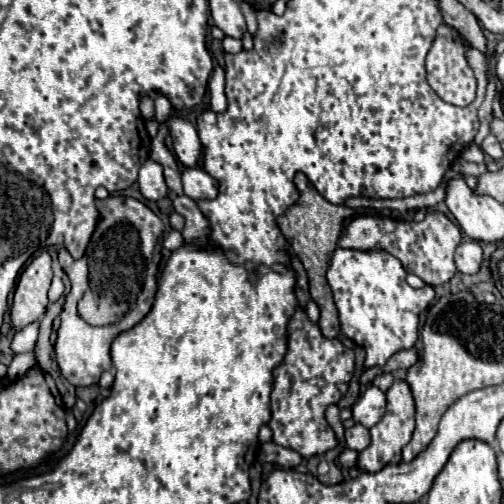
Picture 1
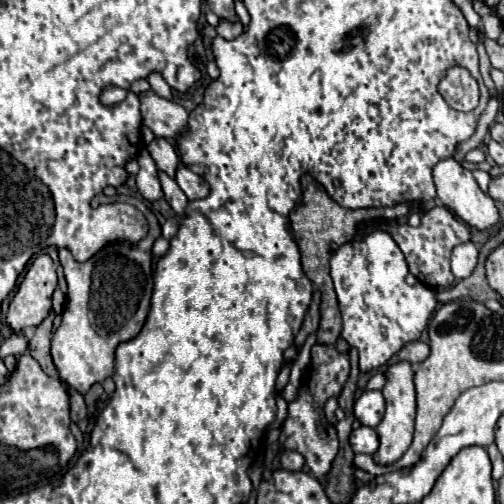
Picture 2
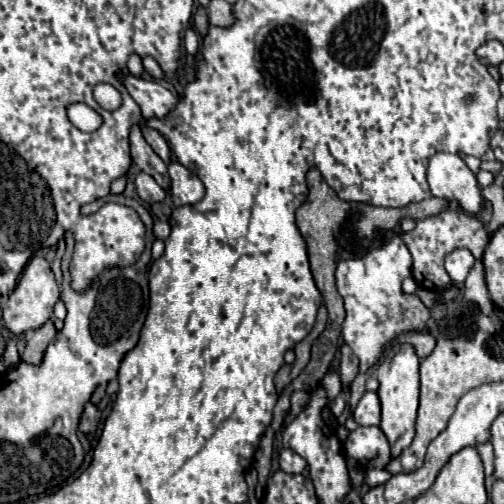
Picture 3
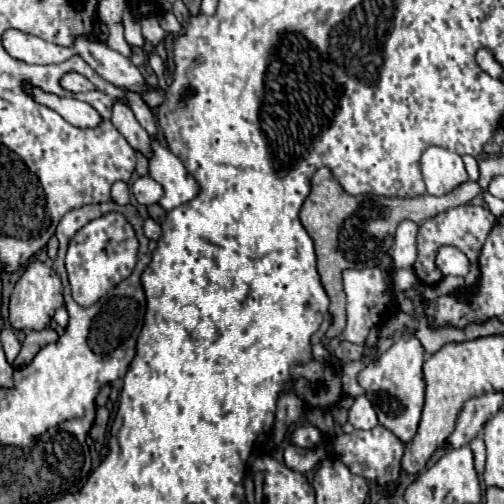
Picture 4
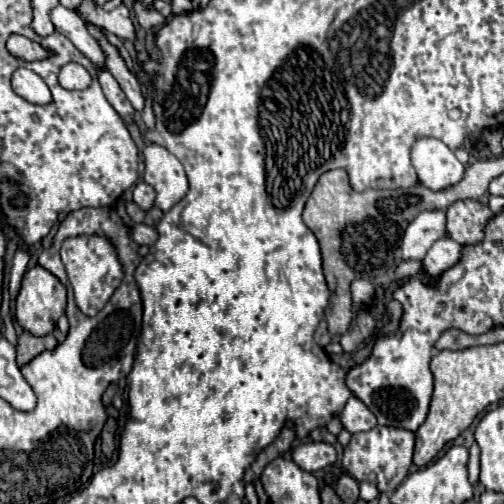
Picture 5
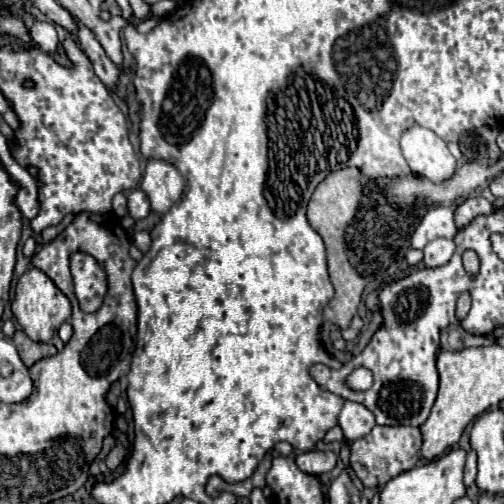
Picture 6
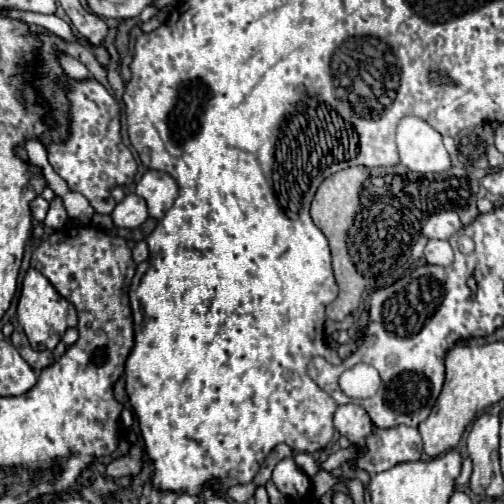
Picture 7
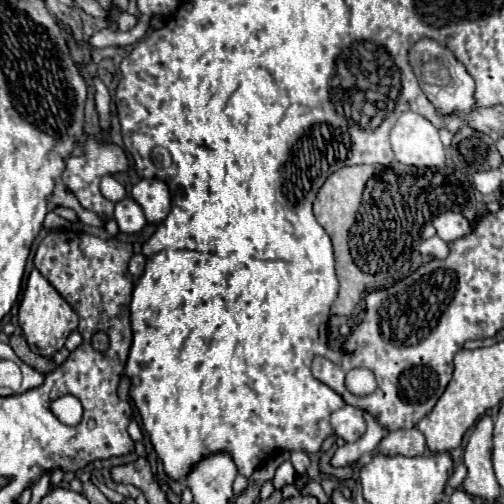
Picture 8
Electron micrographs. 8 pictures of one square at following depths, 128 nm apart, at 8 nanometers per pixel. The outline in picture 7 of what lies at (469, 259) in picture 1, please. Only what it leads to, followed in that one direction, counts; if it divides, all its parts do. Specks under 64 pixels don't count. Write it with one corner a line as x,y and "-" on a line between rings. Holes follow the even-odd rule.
428,240
426,248
424,248
424,258
428,264
448,266
454,258
454,252
452,252
448,240

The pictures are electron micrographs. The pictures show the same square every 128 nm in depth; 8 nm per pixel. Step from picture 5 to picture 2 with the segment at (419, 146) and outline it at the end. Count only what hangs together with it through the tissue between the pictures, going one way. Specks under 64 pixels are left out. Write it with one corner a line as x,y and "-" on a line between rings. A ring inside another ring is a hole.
444,158
440,160
434,170
432,170
432,176
434,176
434,184
436,184
436,192
438,192
438,198
442,200
442,204
452,210
458,218
462,218
464,222
468,222
470,226
478,228
478,230
486,230
490,226
494,226
500,216
498,216
498,210
496,210
496,204
494,200
480,190
478,182
474,180
472,172
466,170
460,162
456,162
454,158

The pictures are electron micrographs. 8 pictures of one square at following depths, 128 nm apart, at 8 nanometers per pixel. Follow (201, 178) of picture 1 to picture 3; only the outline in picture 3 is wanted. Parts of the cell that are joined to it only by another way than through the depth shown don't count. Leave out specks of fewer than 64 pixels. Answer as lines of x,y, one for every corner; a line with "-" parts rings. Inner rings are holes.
170,160
168,174
170,174
170,198
174,206
196,204
204,196
204,184
200,182
200,178
188,172
180,162

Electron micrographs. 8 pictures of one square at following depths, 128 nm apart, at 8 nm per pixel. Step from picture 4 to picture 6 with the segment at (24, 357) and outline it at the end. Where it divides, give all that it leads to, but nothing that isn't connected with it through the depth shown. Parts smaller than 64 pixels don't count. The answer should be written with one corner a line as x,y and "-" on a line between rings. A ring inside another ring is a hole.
16,330
16,334
14,334
14,344
16,344
16,348
18,348
18,352
20,352
20,358
22,358
22,362
30,368
32,364
36,364
38,360
42,360
42,358
48,358
48,356
54,356
56,354
56,348
54,348
54,344
40,344
40,342
32,342
22,330

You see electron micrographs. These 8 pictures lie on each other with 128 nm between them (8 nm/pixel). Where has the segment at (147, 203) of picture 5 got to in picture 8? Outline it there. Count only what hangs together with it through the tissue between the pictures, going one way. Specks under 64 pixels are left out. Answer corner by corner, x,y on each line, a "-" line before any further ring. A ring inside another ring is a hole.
124,198
124,200
120,200
116,204
116,208
114,208
114,220
118,222
118,228
124,234
136,234
146,224
142,208
132,198

